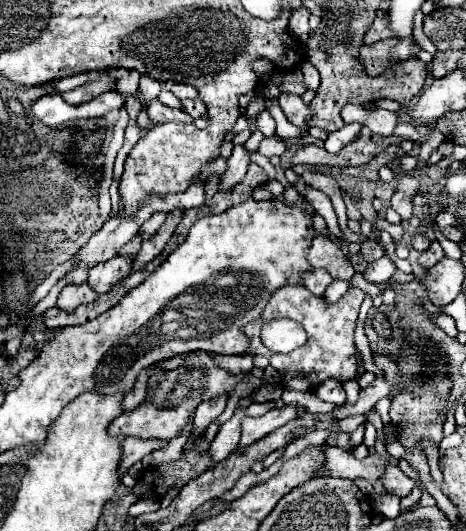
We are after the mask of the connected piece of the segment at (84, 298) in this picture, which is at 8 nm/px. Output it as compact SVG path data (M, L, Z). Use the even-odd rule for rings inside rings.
M88 282L82 284L66 284L58 296L56 306L66 310L66 312L74 312L80 304L88 304L94 302L98 298L98 292L94 292Z

